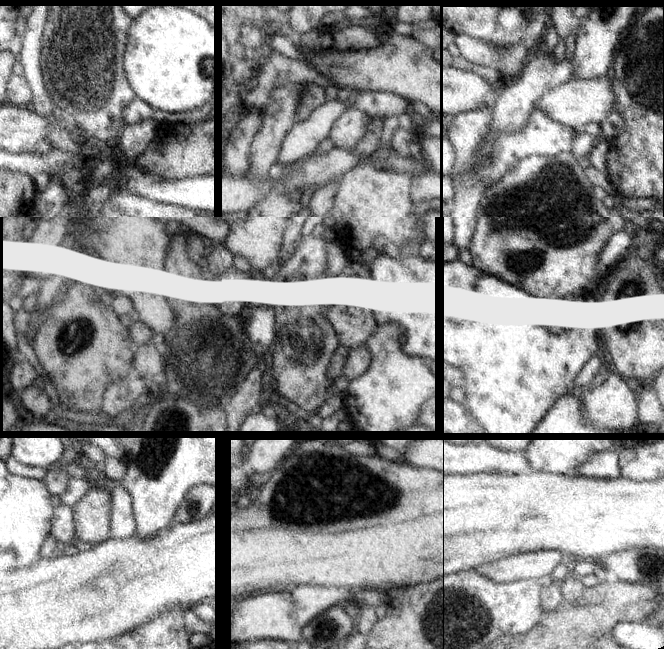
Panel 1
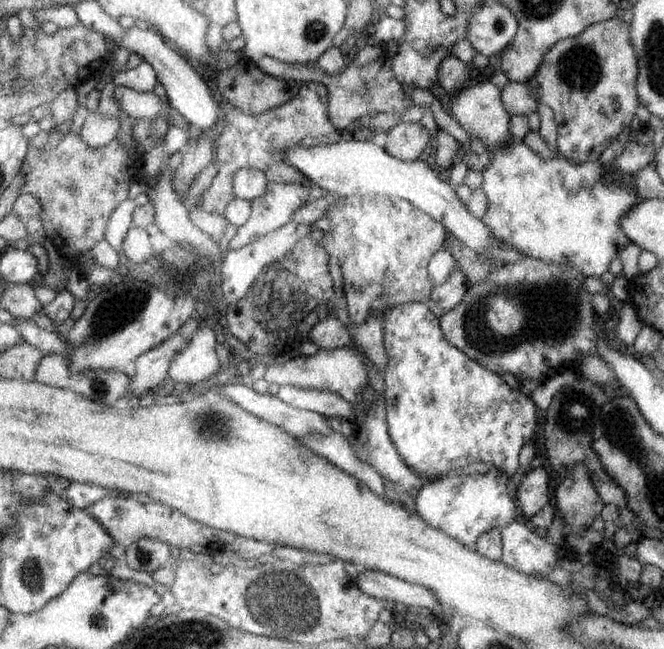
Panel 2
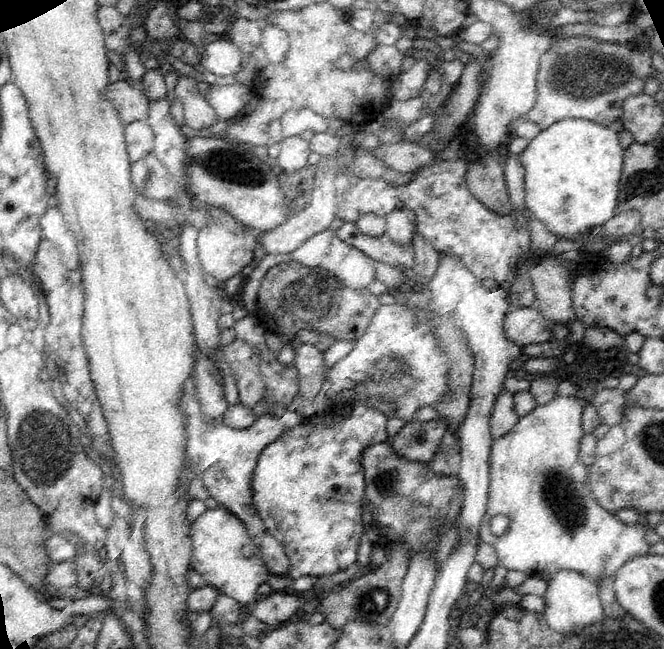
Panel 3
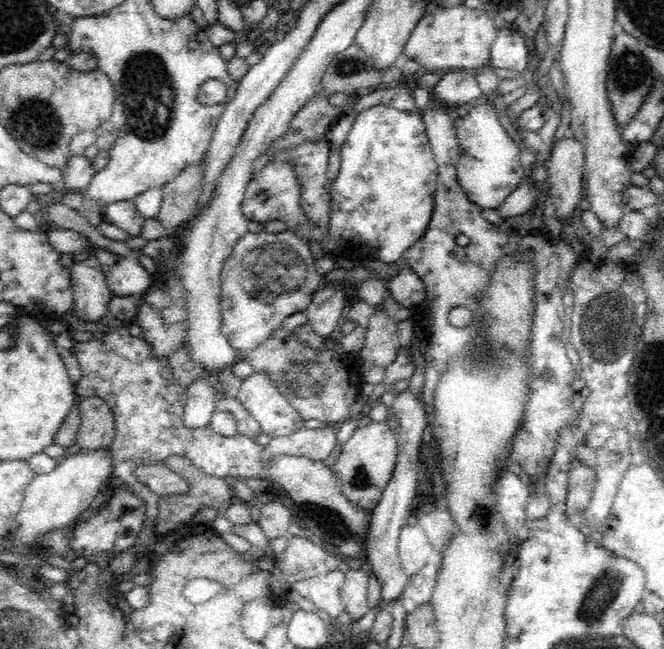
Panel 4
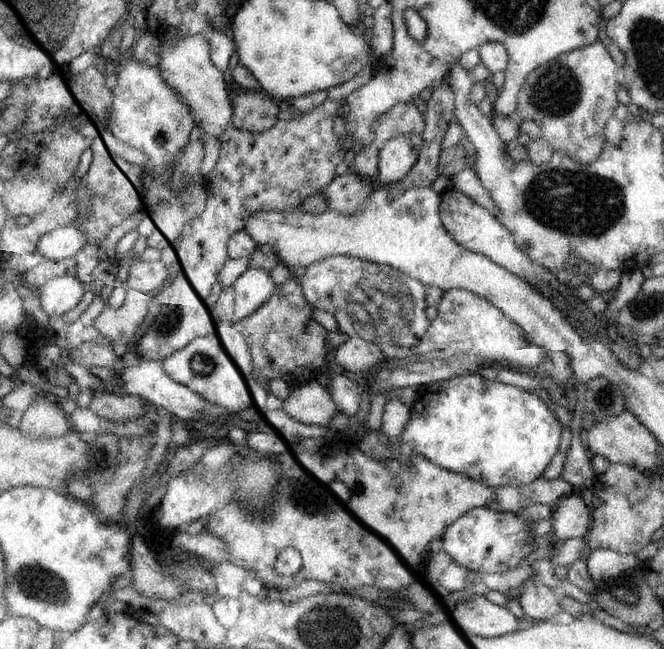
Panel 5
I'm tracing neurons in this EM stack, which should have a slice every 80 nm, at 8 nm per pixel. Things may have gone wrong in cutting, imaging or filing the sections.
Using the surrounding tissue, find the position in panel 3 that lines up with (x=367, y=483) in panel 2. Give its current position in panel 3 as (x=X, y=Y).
(x=194, y=467)

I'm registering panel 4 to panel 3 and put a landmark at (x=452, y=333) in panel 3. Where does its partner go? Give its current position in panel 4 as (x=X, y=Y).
(x=197, y=291)

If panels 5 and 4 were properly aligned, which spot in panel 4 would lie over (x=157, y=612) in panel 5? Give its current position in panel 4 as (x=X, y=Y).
(x=610, y=502)

